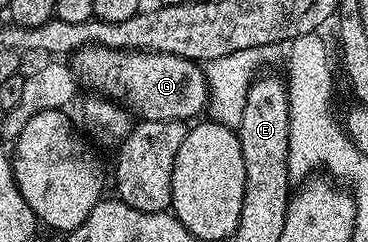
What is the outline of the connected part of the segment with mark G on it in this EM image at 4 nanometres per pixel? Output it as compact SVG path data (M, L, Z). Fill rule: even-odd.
M95 45L86 46L73 55L72 69L85 87L88 85L95 89L93 90L95 93L125 102L131 111L140 112L139 117L147 122L162 119L174 121L174 114L176 114L176 121L178 121L178 114L186 114L190 118L190 112L194 114L194 110L202 114L203 112L198 109L198 104L204 102L202 96L209 96L208 88L202 88L202 83L206 81L205 69L189 58L172 56L170 53L106 49L106 47Z

